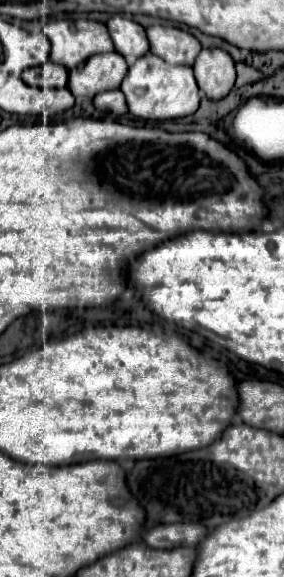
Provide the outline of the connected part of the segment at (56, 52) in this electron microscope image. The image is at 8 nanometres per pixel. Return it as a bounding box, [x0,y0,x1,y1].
[43,20,113,68]

